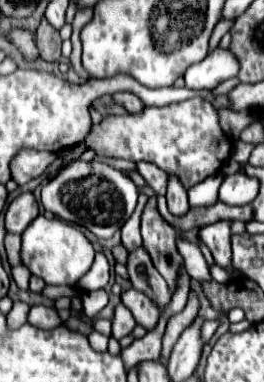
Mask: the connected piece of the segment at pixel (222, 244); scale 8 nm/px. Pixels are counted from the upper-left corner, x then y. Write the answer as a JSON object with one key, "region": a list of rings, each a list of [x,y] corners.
{"region":[[[216,221],[212,225],[204,225],[200,229],[200,239],[210,247],[214,263],[222,269],[234,273],[232,261],[230,261],[230,221]]]}

